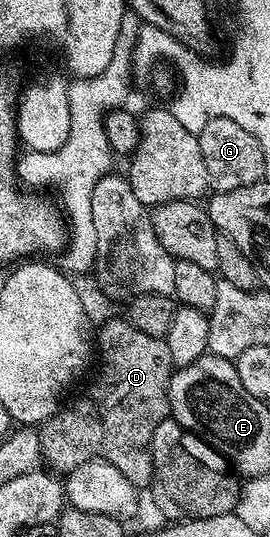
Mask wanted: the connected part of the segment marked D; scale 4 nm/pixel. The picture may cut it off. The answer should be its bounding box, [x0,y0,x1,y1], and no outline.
[39,318,174,485]

